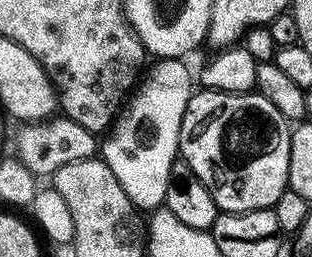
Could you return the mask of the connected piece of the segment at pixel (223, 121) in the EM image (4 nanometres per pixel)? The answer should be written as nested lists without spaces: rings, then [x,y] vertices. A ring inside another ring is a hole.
[[[199,90],[192,95],[189,110],[185,110],[185,122],[181,122],[179,155],[182,163],[187,163],[188,170],[192,172],[190,175],[203,184],[220,213],[245,214],[246,212],[265,210],[266,208],[274,210],[277,202],[281,202],[281,198],[289,191],[289,154],[291,153],[292,131],[292,125],[283,117],[281,110],[277,110],[277,106],[273,106],[273,102],[269,102],[269,98],[265,98],[261,94],[239,95],[237,93]]]

